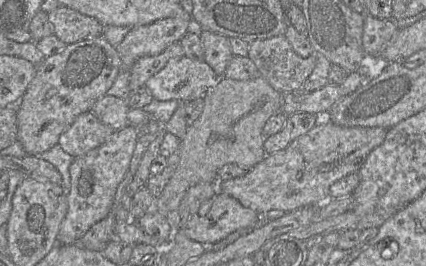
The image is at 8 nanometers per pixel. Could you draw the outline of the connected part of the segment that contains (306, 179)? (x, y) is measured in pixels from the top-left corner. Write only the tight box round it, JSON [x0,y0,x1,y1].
[217,119,387,215]

